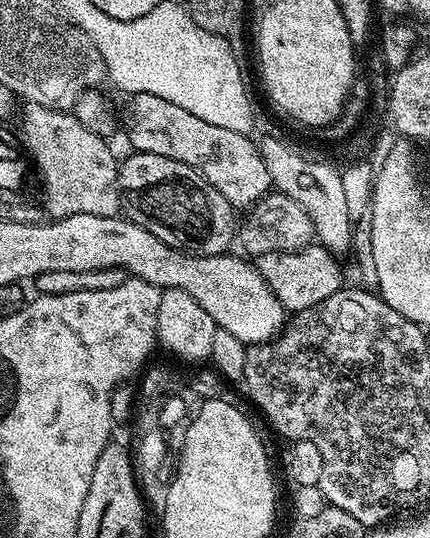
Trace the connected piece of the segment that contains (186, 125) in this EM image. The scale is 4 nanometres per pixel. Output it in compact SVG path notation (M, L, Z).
M150 92L129 94L124 106L122 134L128 137L133 151L154 156L166 156L175 162L194 168L231 204L233 211L247 212L259 198L273 189L266 164L262 164L260 147L246 134L230 132L230 128L218 128L218 124L206 124L198 120L186 108L162 100L162 96L150 96Z

